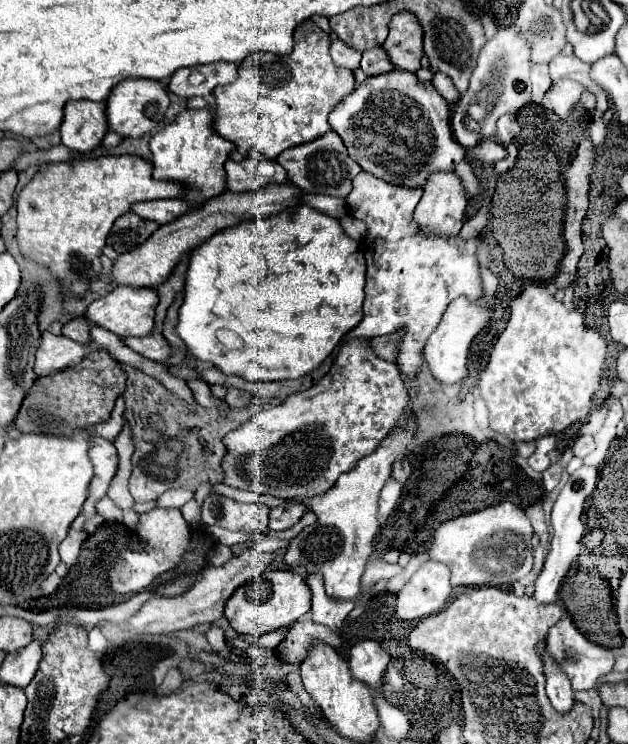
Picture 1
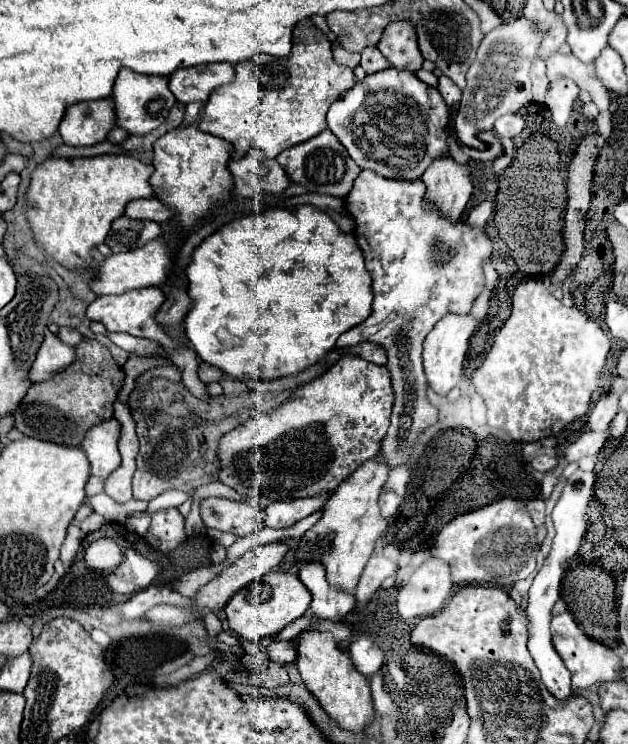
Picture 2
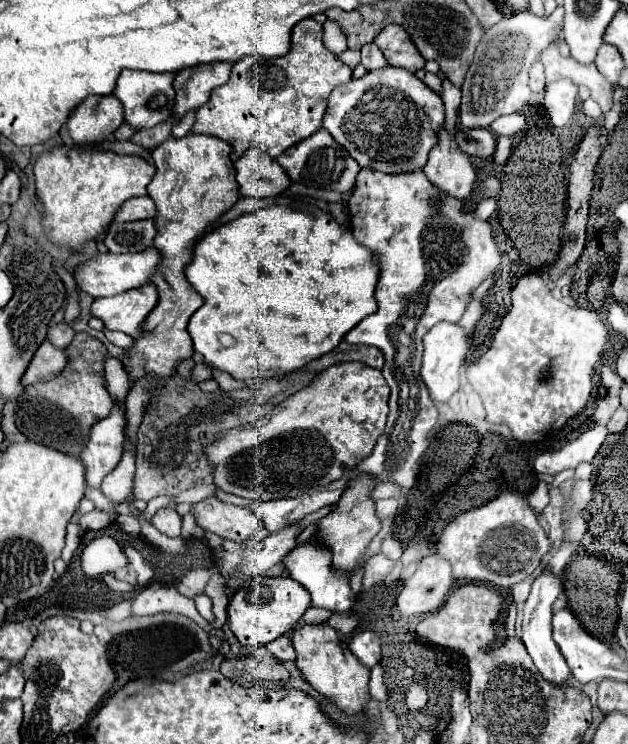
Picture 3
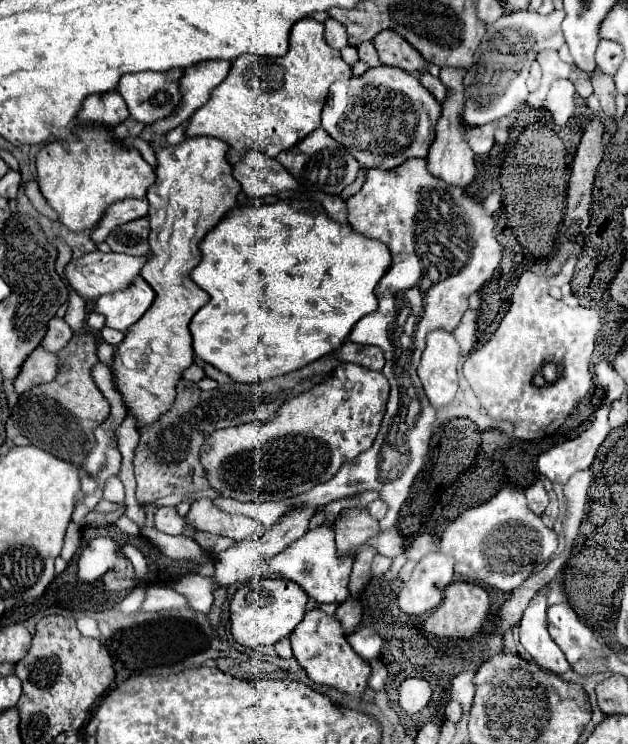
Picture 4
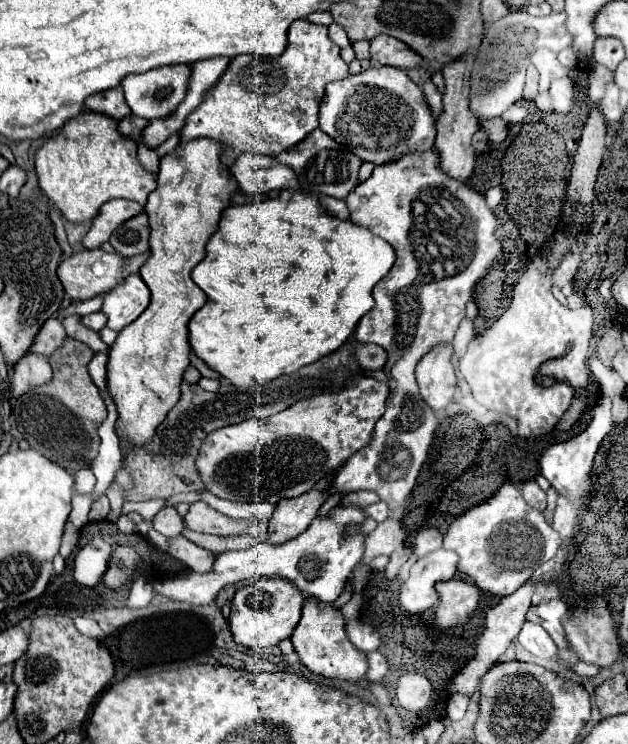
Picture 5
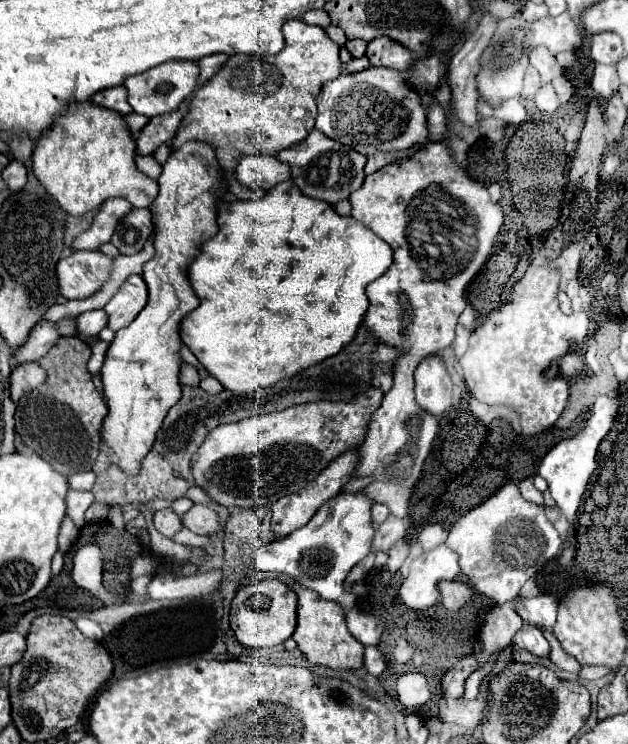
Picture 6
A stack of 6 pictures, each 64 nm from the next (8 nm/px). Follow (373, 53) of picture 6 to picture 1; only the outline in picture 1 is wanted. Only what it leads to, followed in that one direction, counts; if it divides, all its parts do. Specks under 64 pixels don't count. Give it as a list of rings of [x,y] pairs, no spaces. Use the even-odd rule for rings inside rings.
[[[402,12],[390,20],[388,28],[390,32],[382,48],[386,50],[390,62],[400,70],[416,72],[420,68],[420,60],[424,54],[420,24],[414,16],[410,16],[410,12]]]

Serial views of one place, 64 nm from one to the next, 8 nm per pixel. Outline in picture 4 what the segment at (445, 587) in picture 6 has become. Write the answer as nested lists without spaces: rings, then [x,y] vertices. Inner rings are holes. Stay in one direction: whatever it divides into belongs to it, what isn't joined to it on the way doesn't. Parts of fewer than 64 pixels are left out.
[[[452,582],[452,586],[448,586],[444,590],[444,598],[442,604],[430,614],[430,618],[424,622],[422,630],[440,638],[472,638],[478,634],[482,622],[488,618],[490,614],[490,598],[486,594],[486,590],[482,586],[478,586],[476,582]]]

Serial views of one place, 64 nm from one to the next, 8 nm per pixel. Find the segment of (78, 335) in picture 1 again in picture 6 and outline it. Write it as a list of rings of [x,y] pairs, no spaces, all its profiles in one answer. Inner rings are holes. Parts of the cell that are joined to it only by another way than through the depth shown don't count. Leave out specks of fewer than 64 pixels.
[[[40,320],[34,330],[30,330],[26,342],[14,352],[14,360],[22,362],[36,362],[48,354],[48,350],[58,342],[60,334],[56,332],[56,324],[48,320]]]

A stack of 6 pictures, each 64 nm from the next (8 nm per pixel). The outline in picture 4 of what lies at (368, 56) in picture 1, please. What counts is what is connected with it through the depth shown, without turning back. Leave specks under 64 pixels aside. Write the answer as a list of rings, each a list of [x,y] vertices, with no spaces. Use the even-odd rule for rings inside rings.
[[[362,42],[362,44],[358,46],[358,56],[360,56],[362,62],[366,62],[366,64],[372,66],[372,68],[374,68],[374,66],[380,66],[380,60],[378,60],[378,54],[376,54],[372,42]]]

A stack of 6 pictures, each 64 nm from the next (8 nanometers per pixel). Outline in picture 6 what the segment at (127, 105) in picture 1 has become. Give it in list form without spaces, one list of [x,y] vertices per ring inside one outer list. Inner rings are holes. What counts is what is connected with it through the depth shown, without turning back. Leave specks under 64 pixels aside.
[[[166,62],[166,66],[156,66],[154,70],[134,74],[124,82],[124,86],[128,88],[128,102],[134,112],[144,114],[148,118],[174,112],[196,90],[198,74],[198,62]]]

